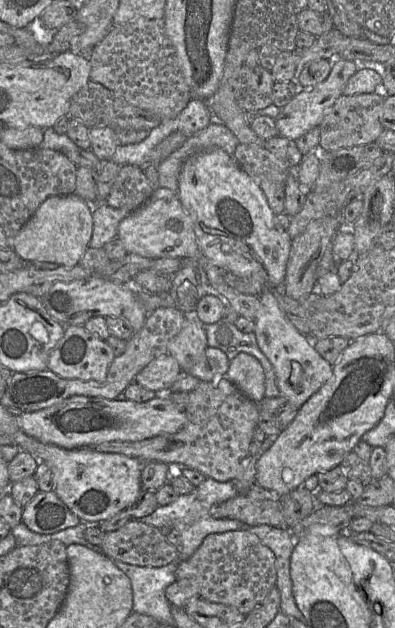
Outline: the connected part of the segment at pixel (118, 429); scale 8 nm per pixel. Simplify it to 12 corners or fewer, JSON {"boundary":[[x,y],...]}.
{"boundary":[[167,394],[147,402],[72,396],[18,416],[65,449],[138,442],[186,423]]}

